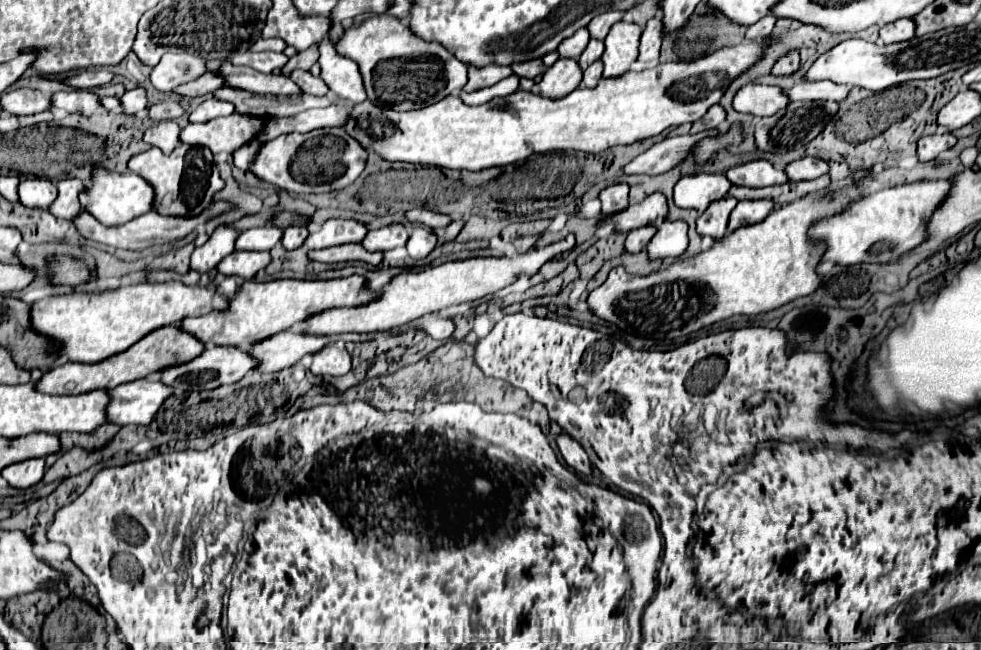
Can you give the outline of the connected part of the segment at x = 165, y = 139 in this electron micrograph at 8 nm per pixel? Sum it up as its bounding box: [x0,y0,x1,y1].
[143,121,181,153]

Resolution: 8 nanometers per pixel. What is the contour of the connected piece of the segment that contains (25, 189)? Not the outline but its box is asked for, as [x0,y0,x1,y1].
[19,177,57,209]

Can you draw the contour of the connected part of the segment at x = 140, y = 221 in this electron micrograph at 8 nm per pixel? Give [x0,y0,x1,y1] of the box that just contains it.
[75,201,235,251]

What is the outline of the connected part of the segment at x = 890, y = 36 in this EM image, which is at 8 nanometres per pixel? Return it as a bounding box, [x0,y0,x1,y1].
[881,19,915,45]

